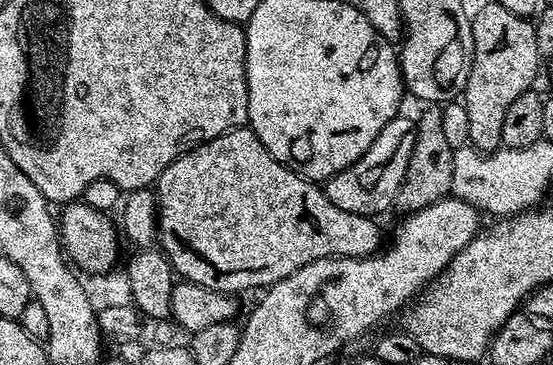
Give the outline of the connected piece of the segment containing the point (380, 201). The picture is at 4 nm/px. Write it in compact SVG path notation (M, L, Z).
M392 118L378 132L374 144L350 168L338 172L327 179L323 187L330 204L338 204L345 212L380 216L383 210L392 210L396 201L396 193L402 184L402 176L406 176L406 168L410 164L410 152L414 152L414 136L416 135L416 118Z

